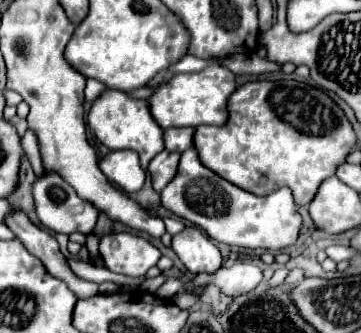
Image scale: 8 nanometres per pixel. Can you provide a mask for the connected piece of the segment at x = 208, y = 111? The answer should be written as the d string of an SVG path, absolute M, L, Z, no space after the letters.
M212 65L200 73L174 75L168 83L162 83L148 97L150 113L162 129L168 127L198 127L198 125L222 125L226 121L226 101L236 89L236 75L220 65Z

